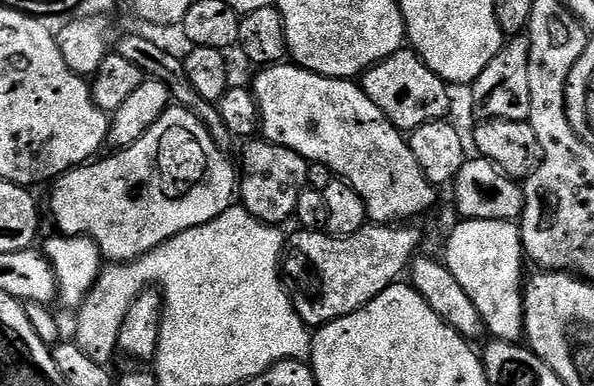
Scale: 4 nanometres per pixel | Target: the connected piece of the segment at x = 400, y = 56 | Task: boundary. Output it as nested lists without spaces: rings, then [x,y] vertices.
[[[403,47],[396,50],[388,59],[366,70],[360,78],[364,95],[384,111],[386,118],[397,129],[412,131],[424,127],[424,123],[443,120],[450,109],[451,86],[423,63],[413,48]]]

